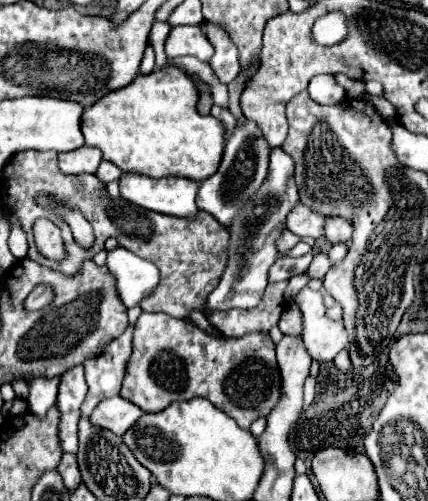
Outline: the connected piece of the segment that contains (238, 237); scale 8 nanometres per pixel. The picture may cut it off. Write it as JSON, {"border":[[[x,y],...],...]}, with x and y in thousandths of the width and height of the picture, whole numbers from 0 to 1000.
{"border":[[[645,293],[631,309],[631,333],[626,349],[617,357],[617,369],[570,405],[561,417],[561,429],[542,437],[533,461],[537,461],[537,485],[533,485],[533,521],[523,549],[514,553],[509,573],[486,593],[481,621],[495,617],[593,617],[612,585],[626,569],[626,541],[636,525],[650,517],[645,481],[668,457],[668,433],[673,425],[701,405],[696,377],[687,365],[687,321],[678,309],[668,309],[654,293]]]}

